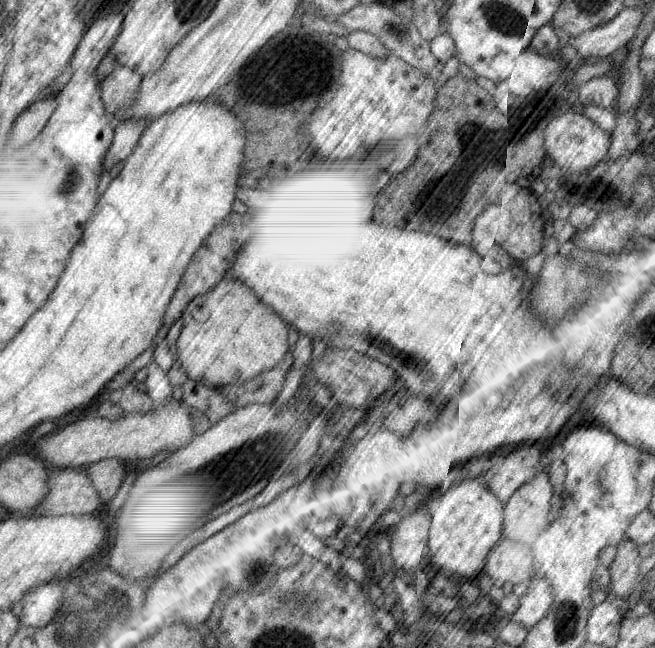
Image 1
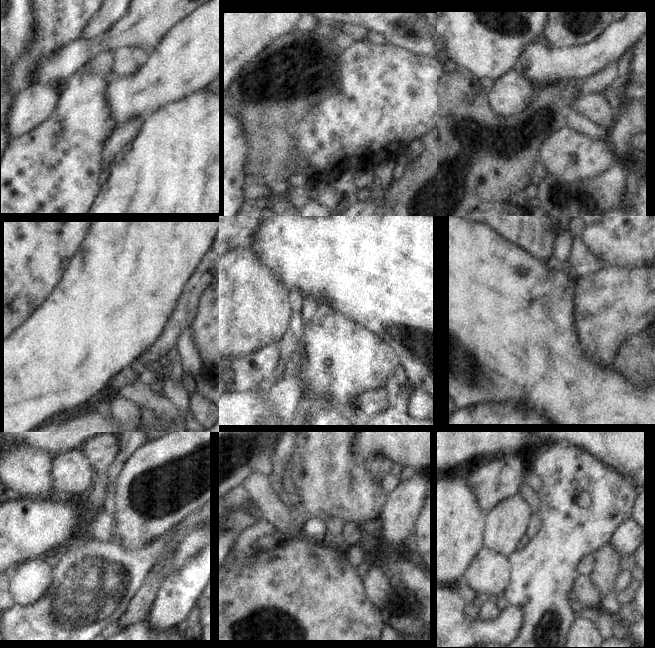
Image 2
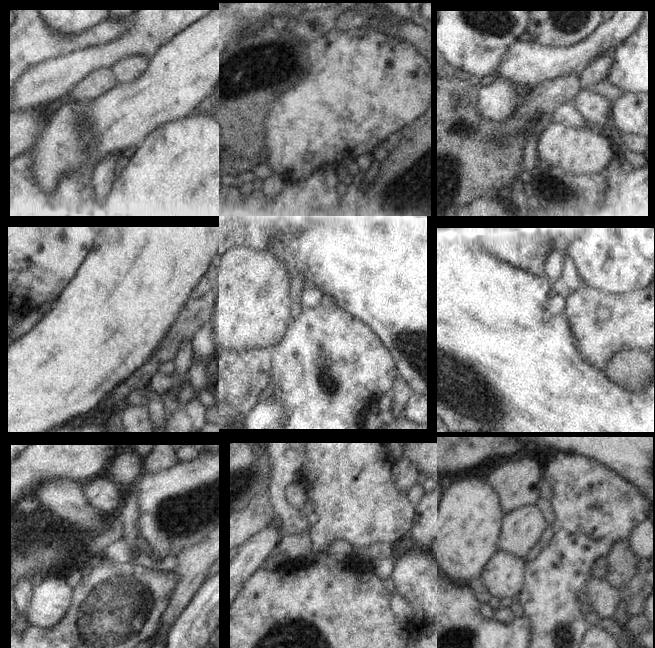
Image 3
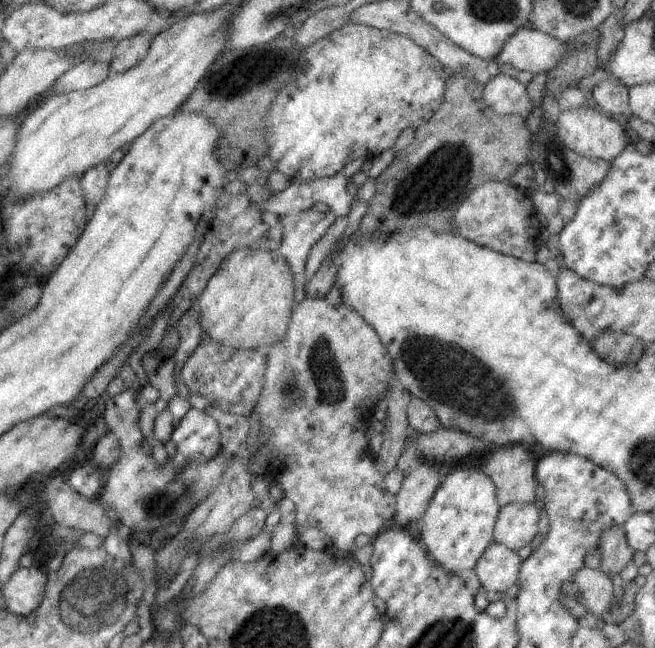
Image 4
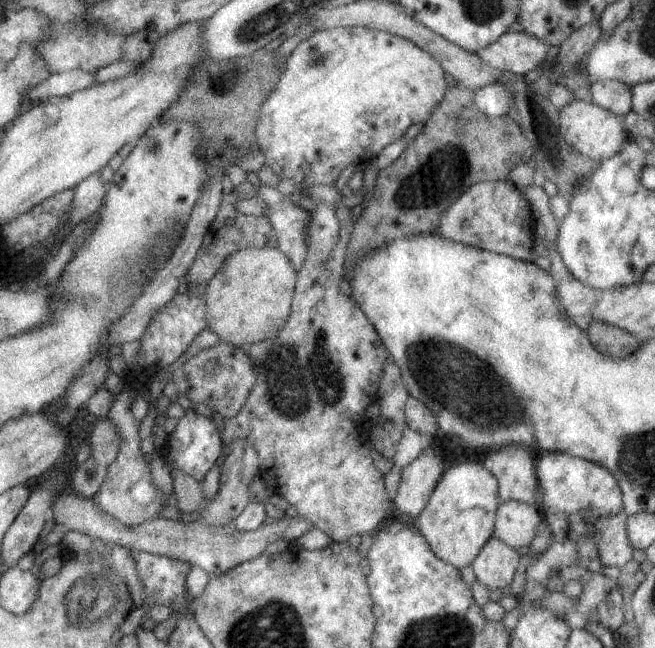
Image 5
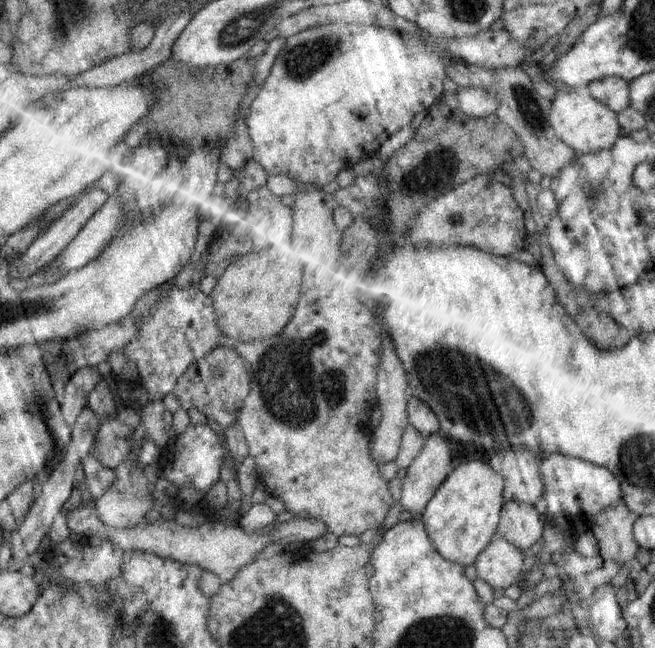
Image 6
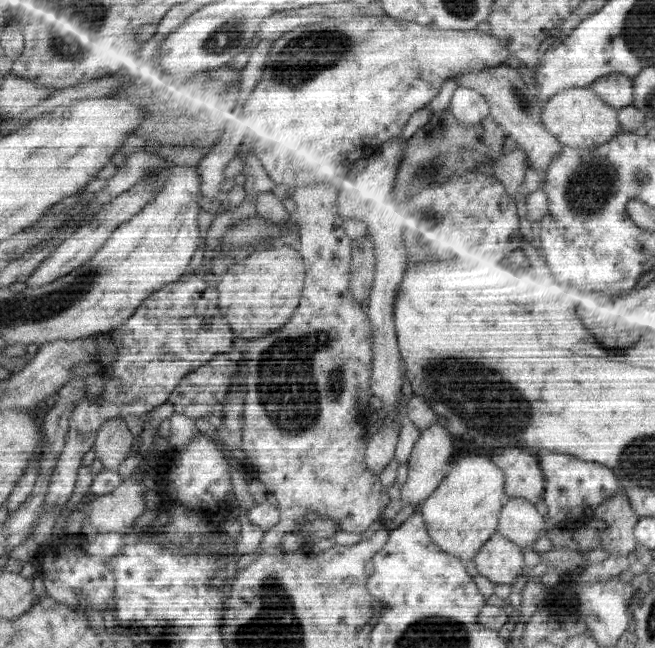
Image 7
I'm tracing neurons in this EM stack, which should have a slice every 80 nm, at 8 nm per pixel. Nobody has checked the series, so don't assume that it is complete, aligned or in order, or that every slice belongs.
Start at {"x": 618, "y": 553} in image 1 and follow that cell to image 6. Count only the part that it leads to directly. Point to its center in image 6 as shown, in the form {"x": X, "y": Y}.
{"x": 614, "y": 527}

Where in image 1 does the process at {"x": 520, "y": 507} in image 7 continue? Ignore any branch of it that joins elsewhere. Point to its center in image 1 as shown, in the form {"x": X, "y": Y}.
{"x": 524, "y": 513}

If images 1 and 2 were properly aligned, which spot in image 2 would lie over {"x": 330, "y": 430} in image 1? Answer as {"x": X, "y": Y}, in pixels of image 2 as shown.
{"x": 333, "y": 408}

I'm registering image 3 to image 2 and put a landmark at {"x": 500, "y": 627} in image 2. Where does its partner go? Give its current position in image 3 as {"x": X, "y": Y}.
{"x": 517, "y": 633}

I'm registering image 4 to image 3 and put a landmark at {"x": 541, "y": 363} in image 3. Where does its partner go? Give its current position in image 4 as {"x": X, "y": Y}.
{"x": 535, "y": 352}

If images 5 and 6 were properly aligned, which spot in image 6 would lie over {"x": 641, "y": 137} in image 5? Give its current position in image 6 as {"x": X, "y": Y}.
{"x": 636, "y": 134}

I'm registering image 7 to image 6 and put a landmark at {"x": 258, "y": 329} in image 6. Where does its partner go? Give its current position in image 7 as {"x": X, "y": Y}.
{"x": 259, "y": 329}

